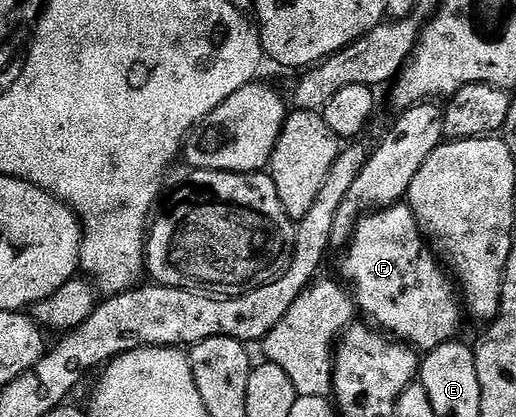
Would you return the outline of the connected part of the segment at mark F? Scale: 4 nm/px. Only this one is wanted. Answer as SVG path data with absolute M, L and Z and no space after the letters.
M407 204L386 206L363 215L357 222L356 230L343 254L339 277L350 287L359 313L365 314L369 318L365 319L373 327L411 346L417 352L438 348L442 344L453 341L459 335L456 333L460 330L462 302L458 297L457 287L449 271L436 257L436 251L432 249L428 239L420 230L411 206Z

